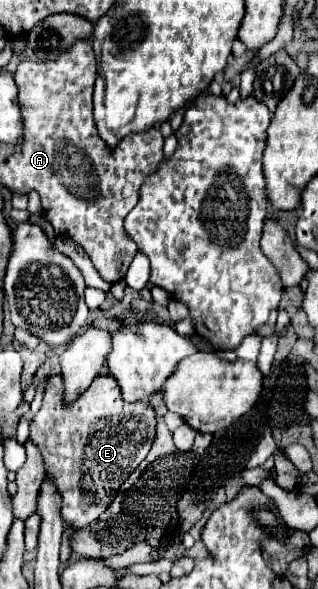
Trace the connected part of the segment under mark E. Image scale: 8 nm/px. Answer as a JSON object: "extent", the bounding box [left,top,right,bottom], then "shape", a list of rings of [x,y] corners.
{"extent":[29,375,157,529],"shape":[[[99,375],[91,387],[71,405],[63,405],[61,399],[57,399],[49,413],[47,413],[47,433],[45,439],[41,437],[41,411],[35,413],[35,417],[29,423],[29,439],[37,445],[37,449],[43,455],[45,461],[45,471],[49,481],[57,487],[57,493],[61,495],[61,517],[65,525],[71,529],[83,529],[91,525],[93,521],[99,519],[99,515],[111,505],[115,499],[119,487],[125,483],[125,479],[137,469],[137,465],[147,457],[151,451],[151,445],[155,441],[155,425],[157,425],[157,415],[153,407],[145,401],[135,401],[127,403],[121,397],[121,387],[113,377],[109,375]]]}

